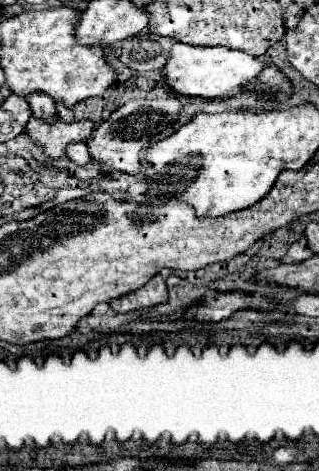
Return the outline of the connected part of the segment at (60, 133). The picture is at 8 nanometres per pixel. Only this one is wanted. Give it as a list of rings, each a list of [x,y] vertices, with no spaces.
[[[30,118],[26,124],[28,136],[44,148],[44,154],[50,158],[60,158],[66,152],[66,146],[70,142],[86,140],[94,130],[92,120],[74,120],[70,124],[64,124],[62,118],[56,118],[54,122],[46,122],[40,118]]]

